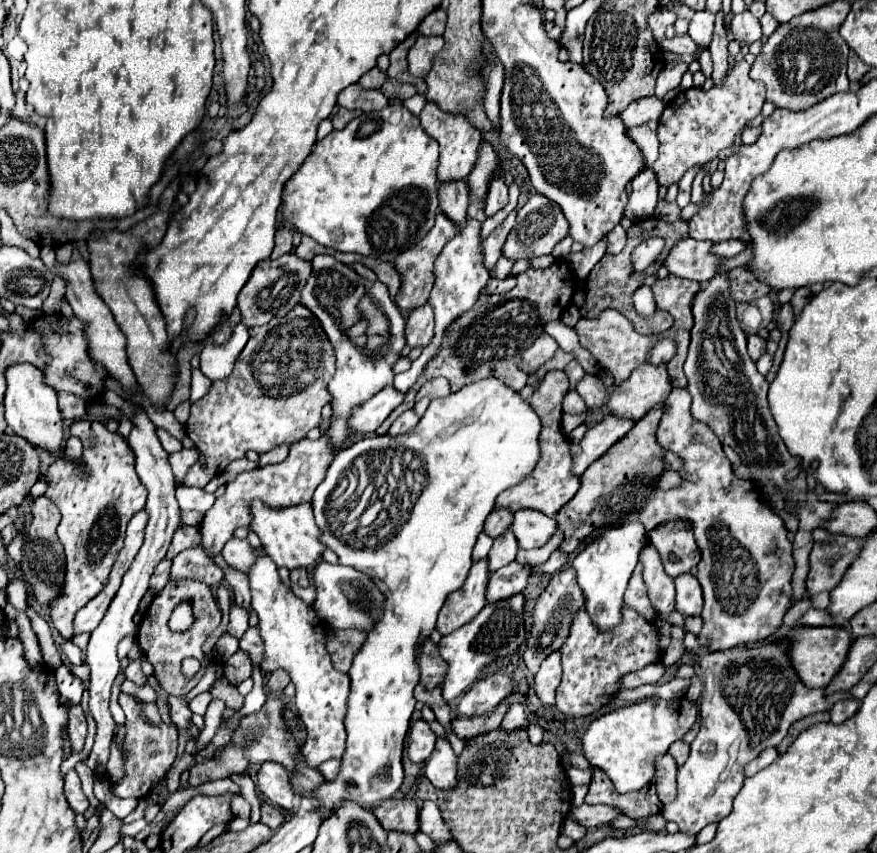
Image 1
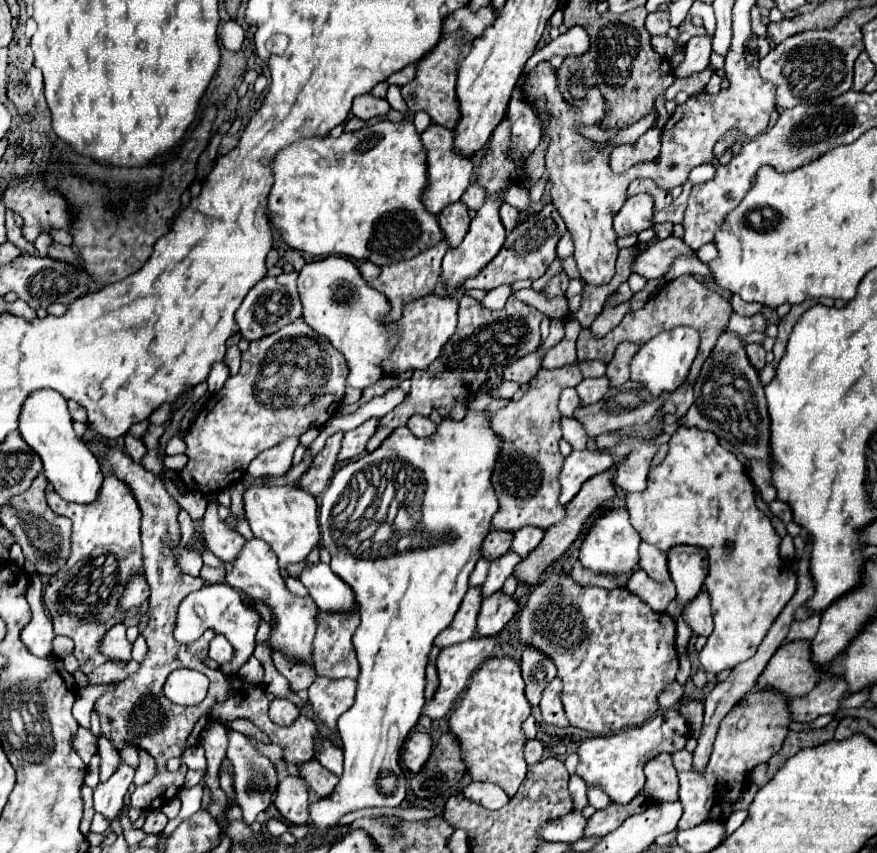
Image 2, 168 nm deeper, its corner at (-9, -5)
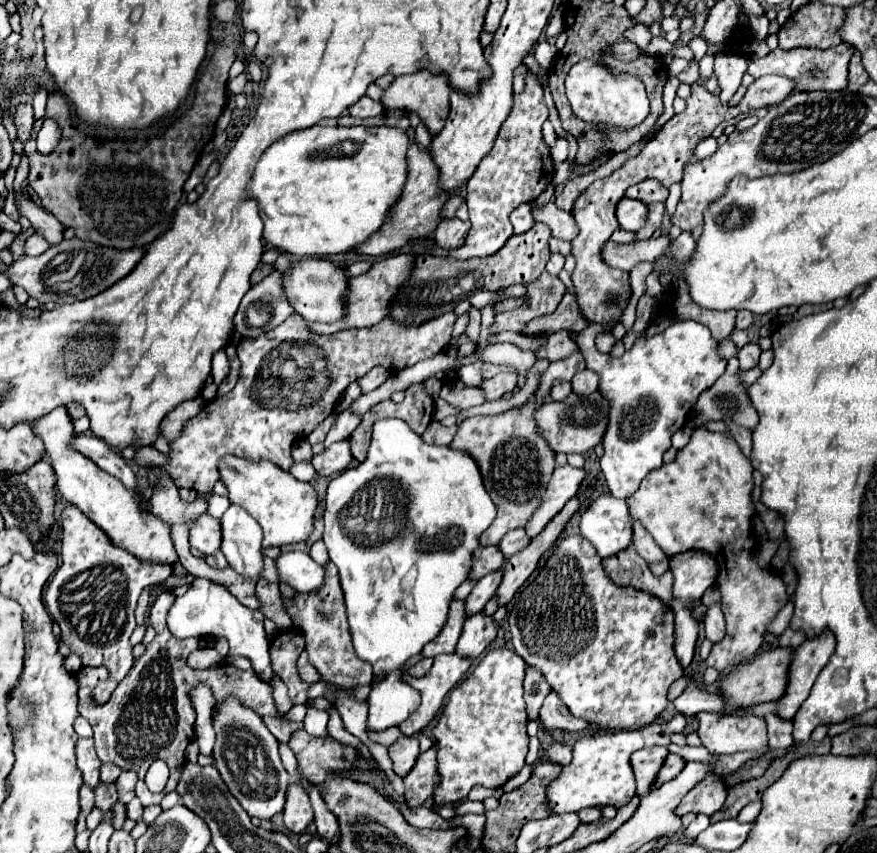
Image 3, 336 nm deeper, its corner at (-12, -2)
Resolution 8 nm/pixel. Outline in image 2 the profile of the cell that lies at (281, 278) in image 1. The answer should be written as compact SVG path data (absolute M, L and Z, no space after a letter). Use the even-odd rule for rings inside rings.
M281 273L279 277L263 277L243 299L241 307L235 313L235 321L239 325L241 337L247 341L255 341L267 337L281 327L293 323L301 317L301 301L297 295L297 273Z

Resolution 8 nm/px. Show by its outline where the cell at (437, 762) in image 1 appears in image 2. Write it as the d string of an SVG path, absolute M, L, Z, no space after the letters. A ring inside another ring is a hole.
M481 781L469 783L463 795L473 803L483 805L485 809L499 809L509 801L507 793L501 787L495 787L495 783L481 783Z

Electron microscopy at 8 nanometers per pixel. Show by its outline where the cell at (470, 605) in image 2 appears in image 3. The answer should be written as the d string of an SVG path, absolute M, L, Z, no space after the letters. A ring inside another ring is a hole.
M454 600L450 604L450 616L448 616L446 628L442 628L442 632L432 642L426 644L426 648L422 650L422 656L438 656L438 654L454 652L466 618L468 616L466 616L466 608L464 608L464 600Z

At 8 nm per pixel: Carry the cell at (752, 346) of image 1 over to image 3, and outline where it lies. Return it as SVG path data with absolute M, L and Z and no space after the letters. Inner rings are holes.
M746 344L740 348L738 352L738 360L740 360L740 368L742 370L750 370L758 364L758 356L760 356L762 348L758 344Z

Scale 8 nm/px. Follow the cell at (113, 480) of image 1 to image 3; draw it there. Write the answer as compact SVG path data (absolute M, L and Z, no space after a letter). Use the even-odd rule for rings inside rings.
M72 504L62 510L62 552L60 552L60 556L62 556L62 564L46 586L46 594L44 594L46 608L52 614L52 618L56 622L60 622L60 626L64 626L62 628L62 632L64 632L62 642L82 658L82 666L104 666L110 670L110 680L106 684L100 684L94 690L96 702L104 704L110 698L112 690L116 688L116 682L128 674L128 670L132 668L132 662L134 662L132 644L128 638L130 638L132 630L136 628L134 612L136 612L136 604L138 604L140 594L146 586L156 584L156 582L164 582L172 574L172 568L166 564L160 564L160 562L138 560L128 550L116 546L108 538L108 534L102 532L102 528L94 526L92 520L88 520Z

